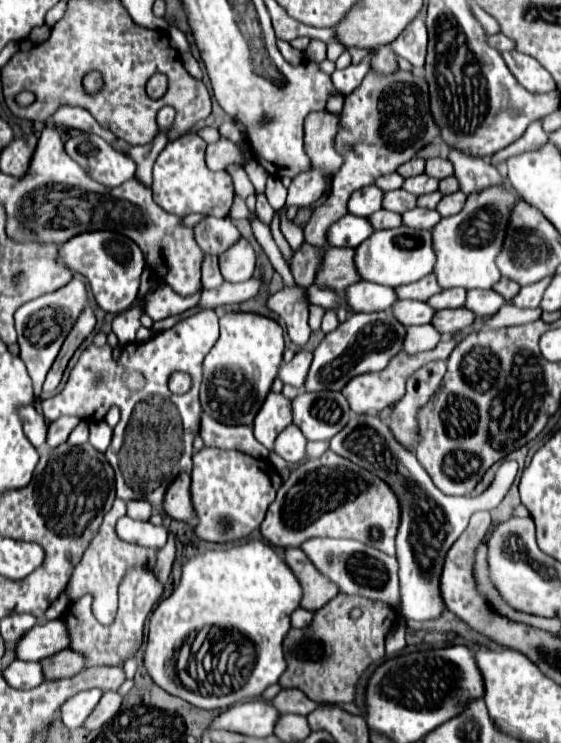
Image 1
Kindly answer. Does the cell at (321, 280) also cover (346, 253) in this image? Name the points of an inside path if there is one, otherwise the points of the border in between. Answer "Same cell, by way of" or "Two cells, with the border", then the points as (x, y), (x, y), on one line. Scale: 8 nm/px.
Same cell, by way of (327, 271)

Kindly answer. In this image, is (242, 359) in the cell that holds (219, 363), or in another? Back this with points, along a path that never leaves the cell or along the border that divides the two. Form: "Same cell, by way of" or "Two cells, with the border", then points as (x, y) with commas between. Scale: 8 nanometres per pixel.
Same cell, by way of (230, 355)

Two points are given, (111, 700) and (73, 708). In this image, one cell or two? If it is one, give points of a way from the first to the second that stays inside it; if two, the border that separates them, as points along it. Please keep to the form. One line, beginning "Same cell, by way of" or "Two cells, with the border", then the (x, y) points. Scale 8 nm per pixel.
Two cells, with the border (84, 725), (86, 719), (92, 714), (92, 711), (94, 711), (96, 705), (98, 705), (98, 703), (100, 702), (103, 692)

